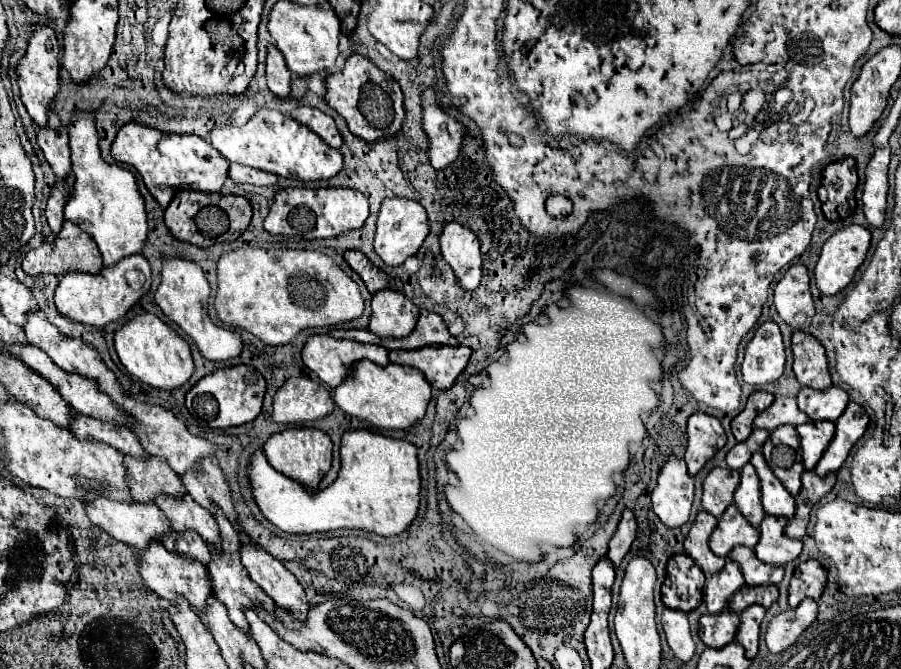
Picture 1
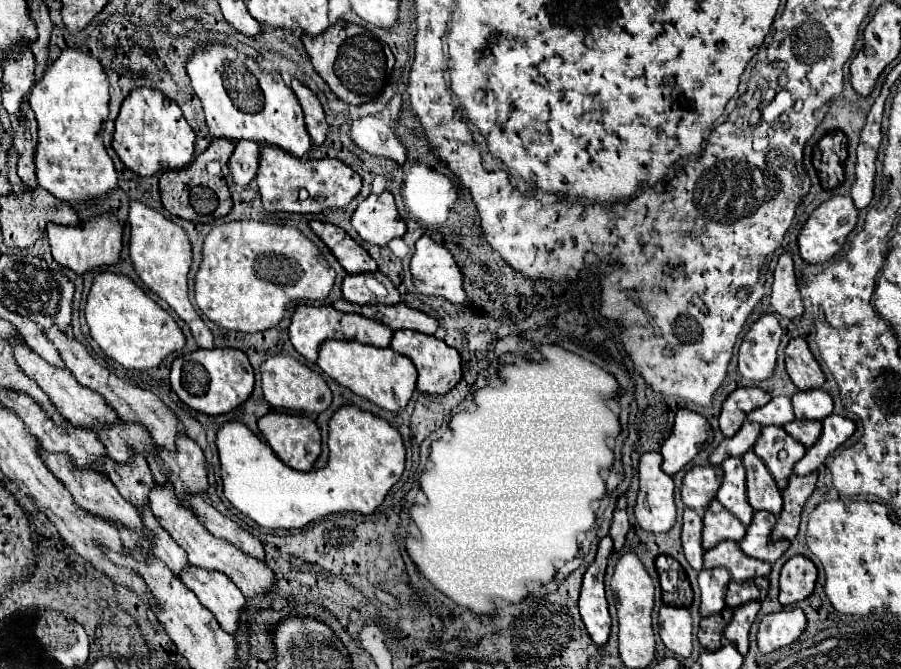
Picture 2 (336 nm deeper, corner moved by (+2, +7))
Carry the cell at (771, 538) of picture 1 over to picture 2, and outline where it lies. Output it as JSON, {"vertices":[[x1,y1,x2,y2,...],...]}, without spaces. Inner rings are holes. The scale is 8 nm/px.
{"vertices":[[757,511,753,515,753,521,745,537,739,541,739,547,743,549,743,553,773,565,789,547,787,539,781,539,781,541,769,539,773,525,775,525,775,515,771,515,769,511]]}

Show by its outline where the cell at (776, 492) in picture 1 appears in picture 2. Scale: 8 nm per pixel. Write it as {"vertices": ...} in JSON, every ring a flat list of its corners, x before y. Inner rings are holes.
{"vertices":[[747,451,743,455,743,465,747,469,747,497,749,503,755,511,769,511,773,515,777,515,781,511,783,499,781,499,781,491,777,489,771,473,767,471,765,463,755,457,753,451]]}

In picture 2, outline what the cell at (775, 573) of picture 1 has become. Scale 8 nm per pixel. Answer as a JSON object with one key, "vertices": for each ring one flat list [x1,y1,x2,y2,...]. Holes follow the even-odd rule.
{"vertices":[[723,541,723,543,715,545,713,549,705,551,703,561,705,561,707,569,713,569,713,567,727,569,731,573,733,581,747,581,751,577,763,577,763,575,769,575,769,571,771,571,769,563,747,557,739,549,739,543,735,543,735,541]]}

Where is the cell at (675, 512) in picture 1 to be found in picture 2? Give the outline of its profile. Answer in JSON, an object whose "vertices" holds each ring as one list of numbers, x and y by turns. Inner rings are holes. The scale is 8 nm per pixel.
{"vertices":[[645,453,639,459,639,493,635,519,649,533,665,533,675,525,673,479,661,471,661,455]]}

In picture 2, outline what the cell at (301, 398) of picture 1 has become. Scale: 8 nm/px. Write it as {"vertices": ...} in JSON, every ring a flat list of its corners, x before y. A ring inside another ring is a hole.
{"vertices":[[275,355,269,357,261,365,261,389,263,397,273,405,273,407,283,407,291,411,305,411,305,413,319,413,325,411,331,405,331,391,323,377,309,369,307,365,299,363,297,359,289,355]]}

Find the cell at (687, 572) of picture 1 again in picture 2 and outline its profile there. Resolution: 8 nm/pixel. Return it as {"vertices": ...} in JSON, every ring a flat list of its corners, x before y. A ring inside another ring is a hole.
{"vertices":[[659,555,655,559,655,567,657,567,661,589,663,589,663,603,689,607,693,601,693,591,683,567,669,555]]}

